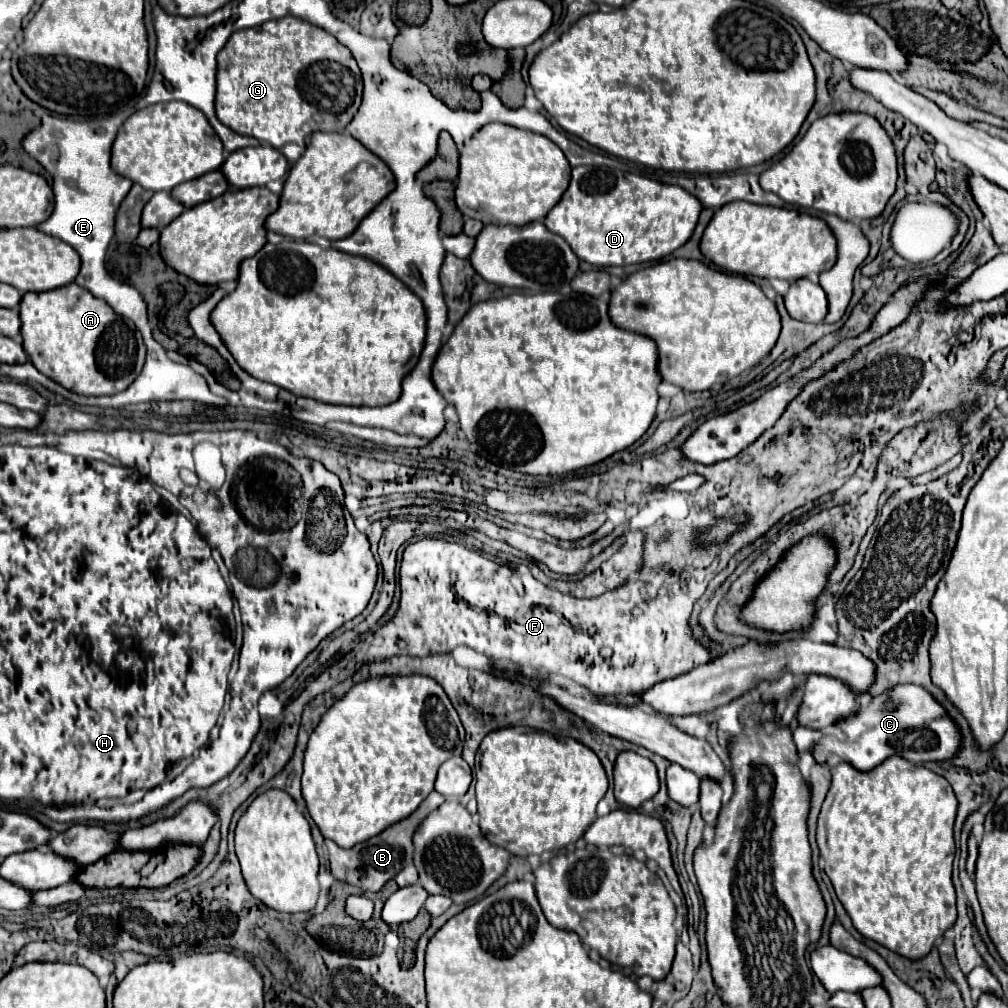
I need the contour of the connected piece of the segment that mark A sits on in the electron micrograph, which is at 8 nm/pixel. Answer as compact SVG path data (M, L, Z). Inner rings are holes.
M76 282L48 290L48 292L28 292L20 300L20 334L22 346L28 352L30 362L48 378L62 384L66 390L80 396L90 396L86 392L122 392L134 382L144 366L144 342L142 334L128 322L118 316L104 300L92 298L88 290L80 288Z

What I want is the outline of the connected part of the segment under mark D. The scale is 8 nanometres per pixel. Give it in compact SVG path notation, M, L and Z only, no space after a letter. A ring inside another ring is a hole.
M576 166L572 168L570 184L560 202L546 214L544 226L562 236L570 244L574 254L584 262L596 266L626 266L660 260L680 248L692 236L700 210L700 202L696 202L696 198L692 198L692 194L688 194L680 186L662 184L606 166Z

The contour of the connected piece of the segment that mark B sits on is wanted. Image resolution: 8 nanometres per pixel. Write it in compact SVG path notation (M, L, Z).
M430 792L426 796L426 800L416 808L414 814L410 814L408 818L388 826L384 832L372 836L370 840L366 842L360 842L352 848L340 848L336 846L332 840L324 840L326 842L326 848L328 848L328 856L330 856L330 870L334 874L334 878L338 880L344 880L348 884L354 884L358 886L360 890L364 892L378 892L384 882L388 882L390 878L394 878L404 866L412 864L412 834L418 826L420 820L424 820L436 806L440 806L446 798L438 792Z

